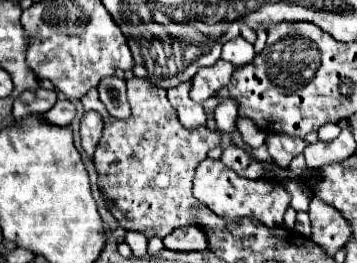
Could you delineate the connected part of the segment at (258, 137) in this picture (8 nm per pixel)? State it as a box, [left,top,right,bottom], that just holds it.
[238,119,266,149]

